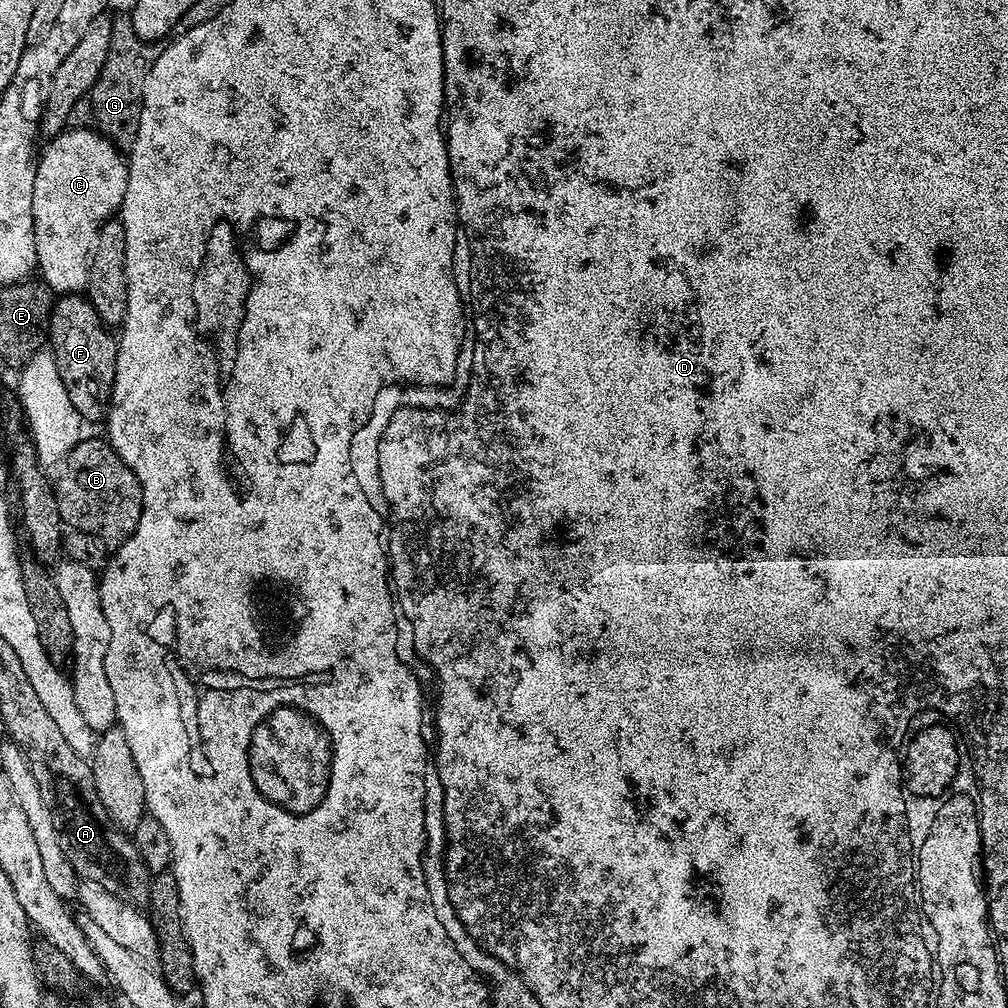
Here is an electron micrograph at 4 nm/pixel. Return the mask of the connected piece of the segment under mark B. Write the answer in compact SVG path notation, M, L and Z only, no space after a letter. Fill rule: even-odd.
M82 438L66 454L64 463L59 465L57 476L54 476L54 487L58 498L58 514L62 514L69 529L97 536L103 544L119 546L134 534L138 518L142 514L142 486L118 458L107 439L88 440Z

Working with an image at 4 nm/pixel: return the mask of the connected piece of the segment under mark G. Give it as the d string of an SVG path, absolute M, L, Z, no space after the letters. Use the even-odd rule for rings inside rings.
M113 19L110 48L102 66L102 74L98 74L98 82L90 86L88 93L78 98L78 106L70 110L71 123L78 128L93 128L117 146L131 145L140 121L146 74L150 74L150 66L156 60L157 51L155 43L140 40L138 34L134 34L131 19Z

